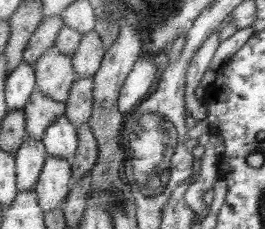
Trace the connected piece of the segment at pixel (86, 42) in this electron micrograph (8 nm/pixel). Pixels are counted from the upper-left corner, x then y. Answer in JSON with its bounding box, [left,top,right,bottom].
[71,29,106,78]

